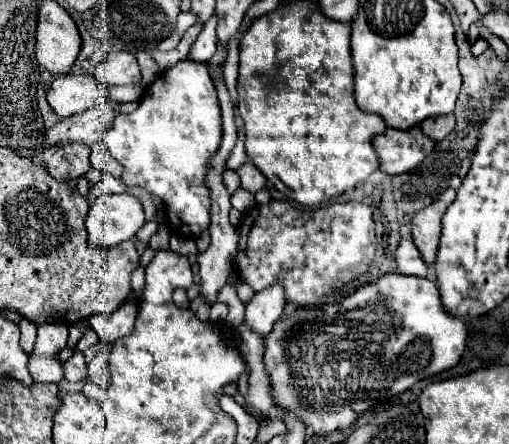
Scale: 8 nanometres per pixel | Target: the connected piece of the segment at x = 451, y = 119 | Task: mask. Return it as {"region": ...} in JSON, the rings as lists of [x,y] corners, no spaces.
{"region":[[[441,115],[441,117],[429,117],[421,123],[421,129],[427,137],[433,141],[443,141],[453,129],[455,129],[455,115]]]}

